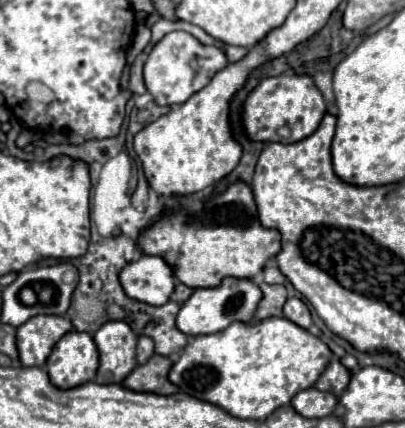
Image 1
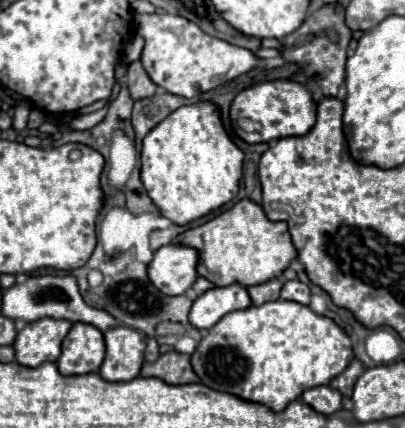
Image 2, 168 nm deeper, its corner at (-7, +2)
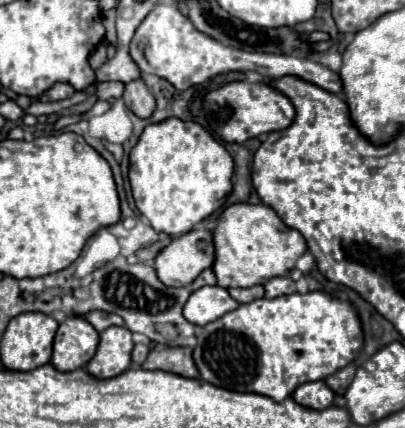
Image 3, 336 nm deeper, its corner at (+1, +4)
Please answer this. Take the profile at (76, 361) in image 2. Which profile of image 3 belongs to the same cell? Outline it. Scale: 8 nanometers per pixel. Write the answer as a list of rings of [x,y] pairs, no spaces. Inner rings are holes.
[[[68,316],[56,332],[52,364],[62,370],[78,370],[88,364],[98,348],[98,332],[82,316]]]

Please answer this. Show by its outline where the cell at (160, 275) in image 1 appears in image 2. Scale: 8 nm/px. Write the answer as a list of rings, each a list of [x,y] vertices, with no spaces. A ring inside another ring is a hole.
[[[168,244],[154,252],[152,262],[148,264],[148,278],[162,294],[180,296],[198,278],[196,262],[198,254],[194,248]]]

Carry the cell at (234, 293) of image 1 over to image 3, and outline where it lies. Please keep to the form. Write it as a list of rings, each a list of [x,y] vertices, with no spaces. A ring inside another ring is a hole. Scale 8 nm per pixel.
[[[202,286],[200,290],[190,294],[190,298],[184,306],[184,318],[192,324],[204,326],[236,308],[238,308],[238,302],[228,294],[226,288]]]

